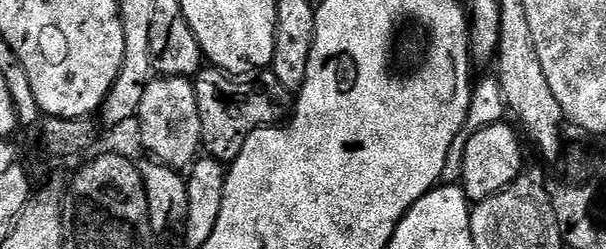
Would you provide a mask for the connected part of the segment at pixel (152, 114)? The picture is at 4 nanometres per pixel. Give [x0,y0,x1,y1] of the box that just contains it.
[137,76,203,170]

